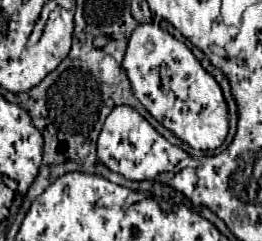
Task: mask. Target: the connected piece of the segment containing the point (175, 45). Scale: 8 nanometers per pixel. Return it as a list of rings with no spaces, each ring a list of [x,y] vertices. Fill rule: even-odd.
[[[141,24],[129,38],[123,68],[139,102],[177,138],[197,150],[215,150],[225,142],[229,110],[223,90],[183,42],[159,26]]]

